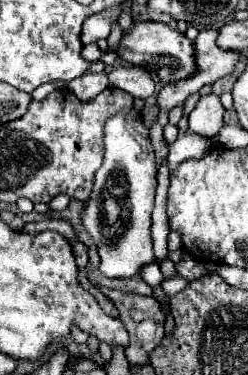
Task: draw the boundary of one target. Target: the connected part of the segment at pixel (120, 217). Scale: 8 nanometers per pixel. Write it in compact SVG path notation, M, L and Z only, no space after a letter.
M119 112L109 118L105 122L105 162L95 174L95 186L83 212L83 224L101 256L99 270L109 278L137 276L141 266L155 260L151 246L155 174L153 146L141 116L137 112Z

